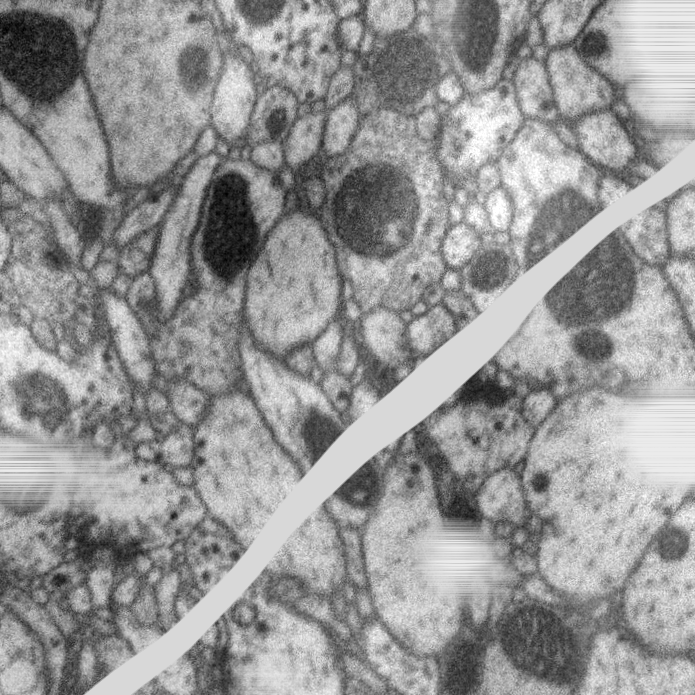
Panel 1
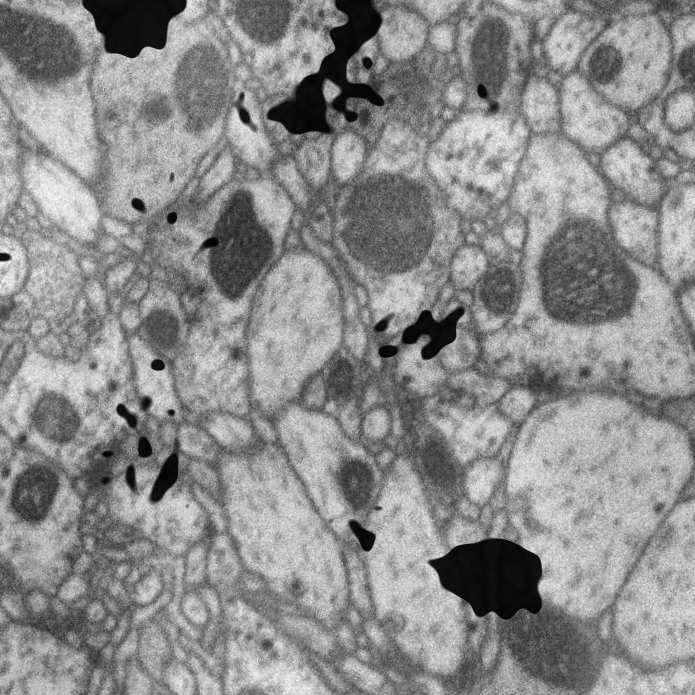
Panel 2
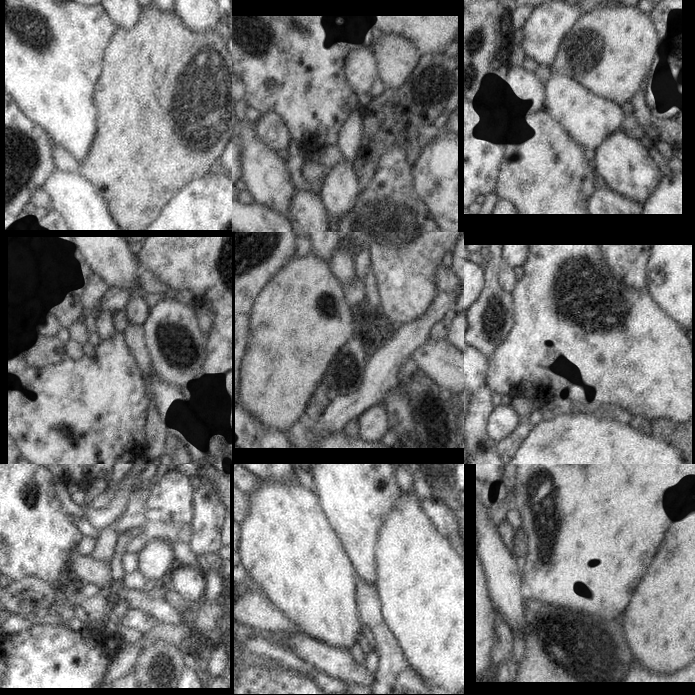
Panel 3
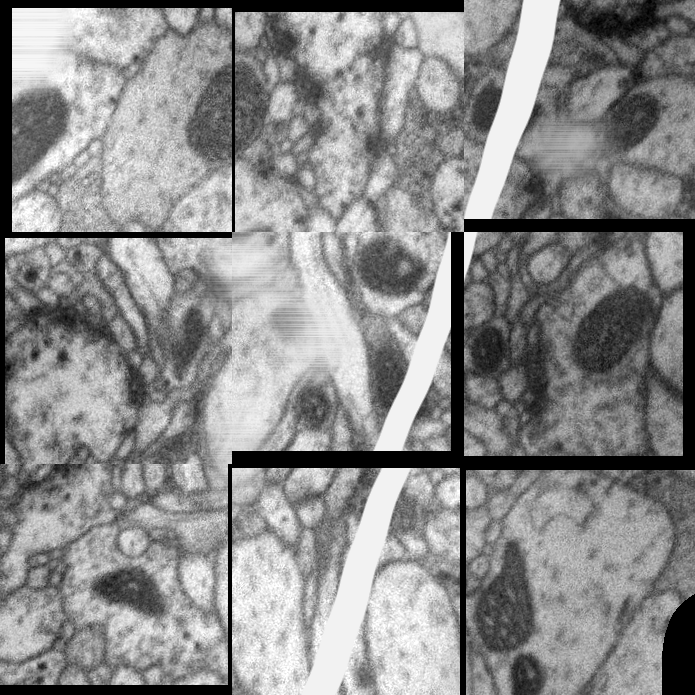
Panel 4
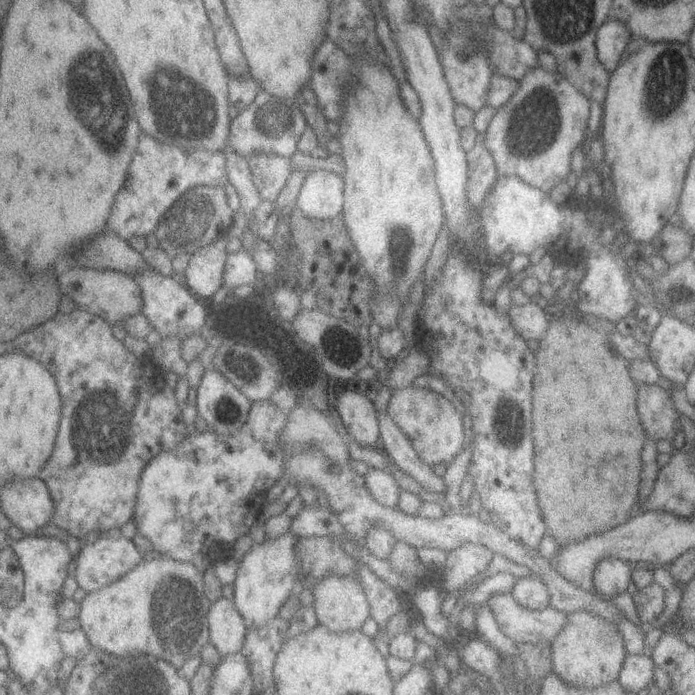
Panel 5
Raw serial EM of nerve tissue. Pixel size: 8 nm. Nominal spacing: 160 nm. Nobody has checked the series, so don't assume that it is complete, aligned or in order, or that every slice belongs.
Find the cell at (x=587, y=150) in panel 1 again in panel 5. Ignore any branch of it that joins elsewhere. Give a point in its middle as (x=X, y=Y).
(x=27, y=502)

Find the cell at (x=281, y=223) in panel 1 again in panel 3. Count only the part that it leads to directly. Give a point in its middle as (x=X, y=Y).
(x=299, y=319)

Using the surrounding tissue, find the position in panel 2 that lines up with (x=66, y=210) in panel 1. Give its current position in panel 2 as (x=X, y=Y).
(x=81, y=226)

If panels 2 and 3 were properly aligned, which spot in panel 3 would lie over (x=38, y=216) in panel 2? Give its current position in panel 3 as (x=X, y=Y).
(x=42, y=214)

